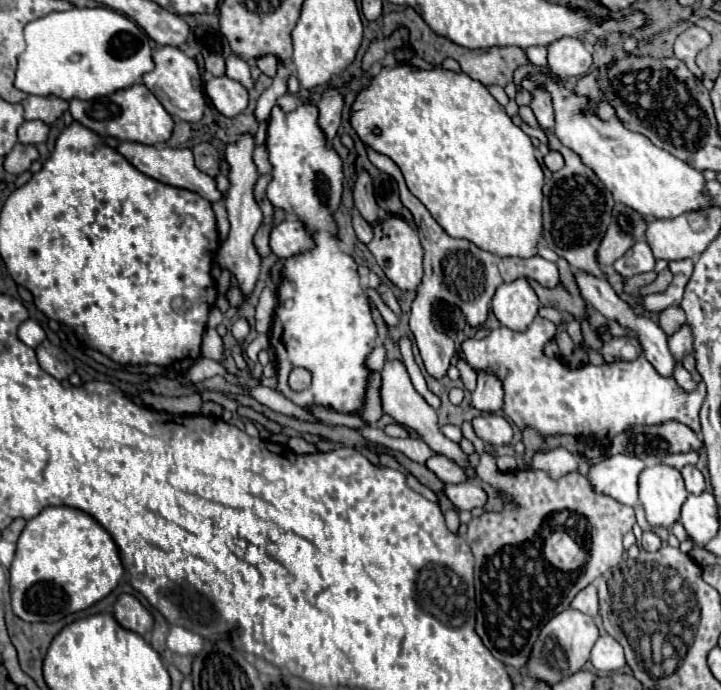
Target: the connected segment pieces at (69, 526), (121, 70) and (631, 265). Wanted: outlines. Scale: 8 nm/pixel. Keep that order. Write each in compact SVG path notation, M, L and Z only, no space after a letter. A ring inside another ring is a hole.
M47 507L27 521L11 563L11 607L23 621L57 621L107 597L125 573L113 537L85 511Z
M105 7L53 11L25 27L25 41L27 49L17 59L15 87L29 95L55 95L63 101L87 101L127 89L153 69L149 37L139 31L137 23ZM123 33L133 35L135 45L141 45L139 57L129 57L117 43L113 49L113 41Z
M637 241L621 259L615 261L615 271L623 277L633 277L637 273L653 271L655 269L655 257L651 253L651 247L647 241Z

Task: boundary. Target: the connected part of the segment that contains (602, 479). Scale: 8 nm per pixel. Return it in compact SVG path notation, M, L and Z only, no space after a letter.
M611 455L605 461L591 465L589 481L595 491L601 491L625 505L637 505L639 497L639 475L645 463L631 455Z

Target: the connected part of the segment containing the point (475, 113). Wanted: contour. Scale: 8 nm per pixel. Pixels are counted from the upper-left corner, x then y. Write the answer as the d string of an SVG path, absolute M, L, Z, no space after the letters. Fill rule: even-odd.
M395 65L395 67L383 67L381 73L377 77L373 77L373 81L369 83L369 87L365 87L355 105L353 105L353 117L351 117L353 127L357 129L361 141L367 141L375 151L381 151L383 155L389 155L403 171L405 181L409 191L431 211L431 215L435 217L435 221L443 227L443 231L447 231L451 237L463 237L473 241L477 247L495 253L499 257L521 257L521 259L529 259L533 255L537 255L537 247L539 241L543 241L543 183L545 183L545 175L543 175L543 167L539 165L537 157L535 157L535 147L531 143L531 139L523 133L521 127L517 127L509 115L503 111L503 107L495 101L495 97L475 79L467 77L465 73L451 73L451 71L443 71L443 69L431 69L431 71L411 71L407 65ZM379 127L381 135L375 135L373 129Z

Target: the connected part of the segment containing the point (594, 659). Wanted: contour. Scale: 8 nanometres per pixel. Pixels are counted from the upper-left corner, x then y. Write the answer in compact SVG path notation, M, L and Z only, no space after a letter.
M603 635L597 639L591 651L591 663L597 671L615 671L625 665L623 647L611 635Z

